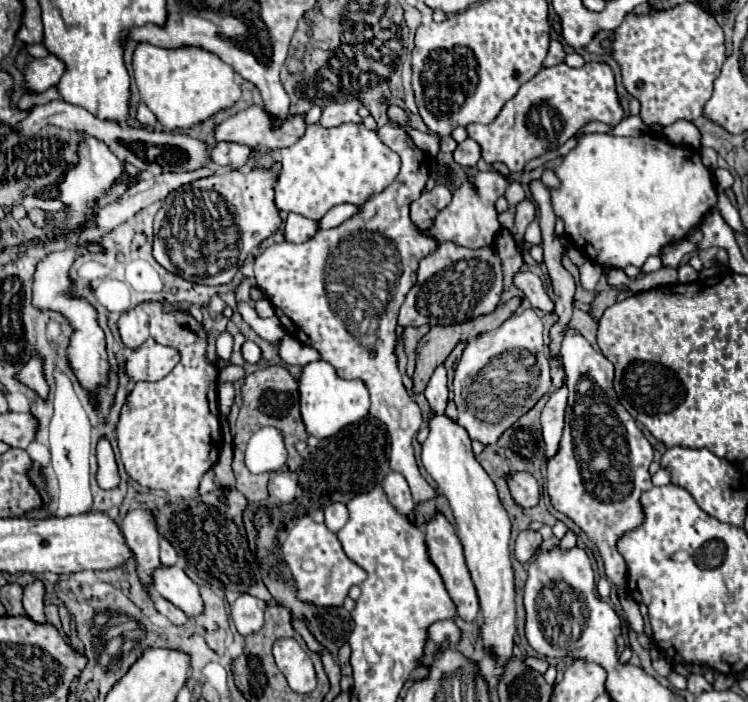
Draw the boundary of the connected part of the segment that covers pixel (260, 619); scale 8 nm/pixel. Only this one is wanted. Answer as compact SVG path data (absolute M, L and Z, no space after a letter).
M240 594L236 598L236 602L232 604L230 616L236 624L236 630L242 636L258 632L264 624L264 602L262 602L262 610L260 610L260 600L258 598L254 598L250 594Z

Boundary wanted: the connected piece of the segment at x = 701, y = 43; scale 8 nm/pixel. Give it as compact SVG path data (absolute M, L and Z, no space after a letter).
M682 2L674 8L648 12L648 14L626 14L622 24L612 30L610 36L602 40L602 48L610 52L610 56L620 64L622 84L630 96L640 100L642 112L640 118L646 126L660 124L670 126L676 120L696 120L702 114L706 100L712 94L712 82L716 80L724 60L726 60L726 46L724 46L724 32L716 18L700 8L694 2Z

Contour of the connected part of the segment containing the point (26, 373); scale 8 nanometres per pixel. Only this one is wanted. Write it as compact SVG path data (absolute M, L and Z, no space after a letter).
M34 358L34 360L28 360L22 368L22 372L18 374L18 378L32 390L36 390L42 398L48 396L48 384L44 382L44 376L42 376L42 364L40 364L40 358Z

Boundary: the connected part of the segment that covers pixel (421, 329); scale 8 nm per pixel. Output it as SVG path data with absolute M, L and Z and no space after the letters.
M418 326L418 328L406 328L404 330L404 350L406 350L406 356L408 356L408 376L412 376L412 372L414 372L416 344L428 330L430 330L430 326Z

